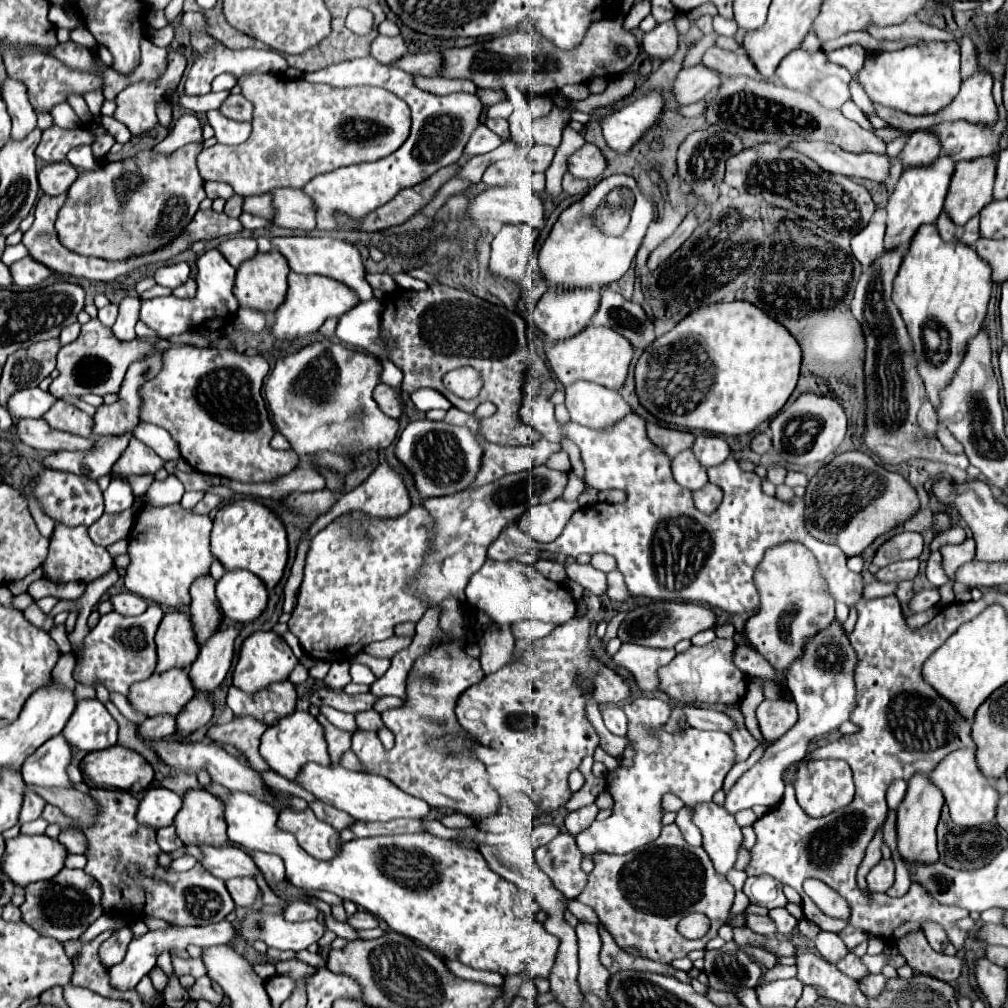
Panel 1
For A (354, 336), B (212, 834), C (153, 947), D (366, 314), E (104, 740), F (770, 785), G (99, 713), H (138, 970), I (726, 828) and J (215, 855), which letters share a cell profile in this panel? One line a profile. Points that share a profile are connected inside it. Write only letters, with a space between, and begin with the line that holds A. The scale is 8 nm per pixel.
A D
B
C H
E G
F
I
J

